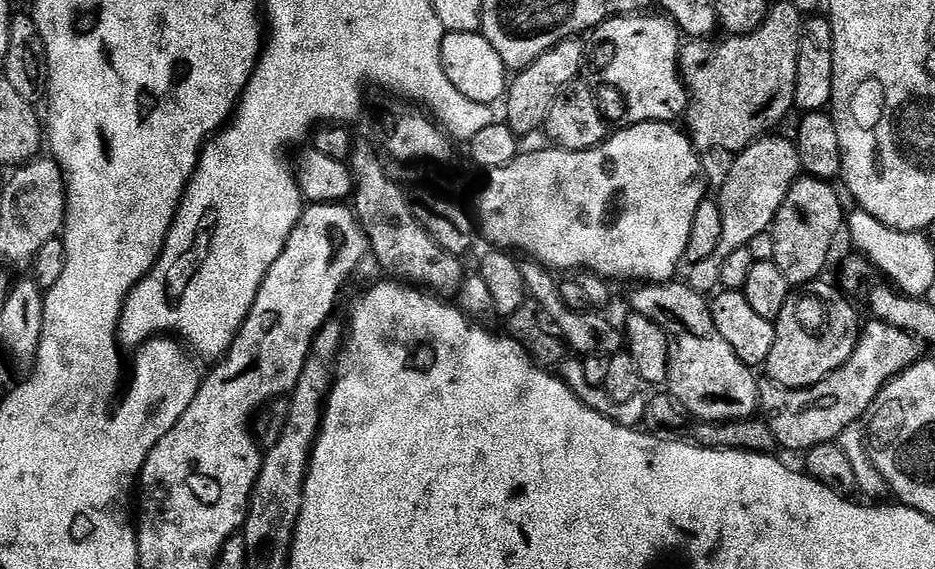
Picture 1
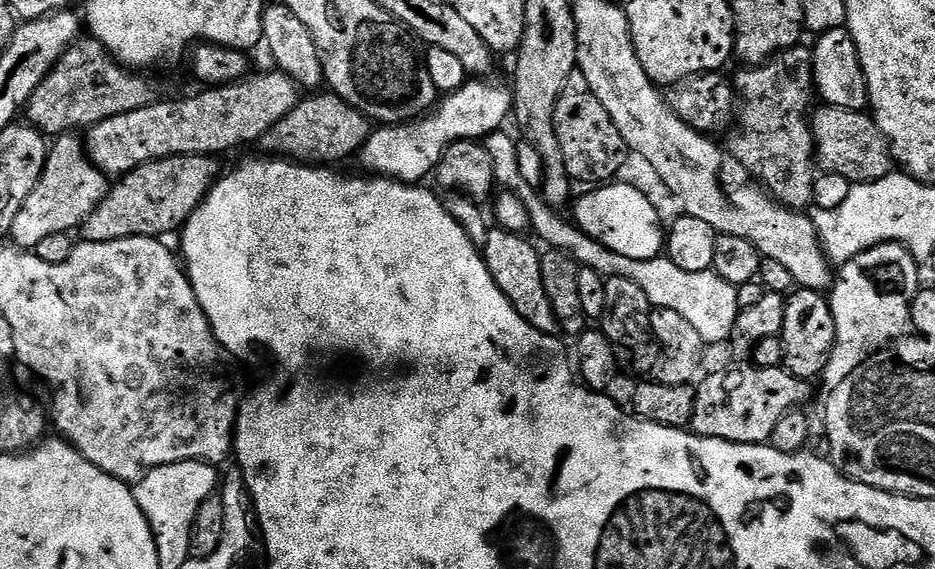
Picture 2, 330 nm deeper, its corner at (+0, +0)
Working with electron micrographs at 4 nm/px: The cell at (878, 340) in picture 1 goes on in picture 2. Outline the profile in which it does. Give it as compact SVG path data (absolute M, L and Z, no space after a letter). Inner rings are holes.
M783 367L732 368L725 376L708 376L695 389L691 431L698 436L729 440L735 444L762 444L771 441L774 426L808 396L803 379Z

